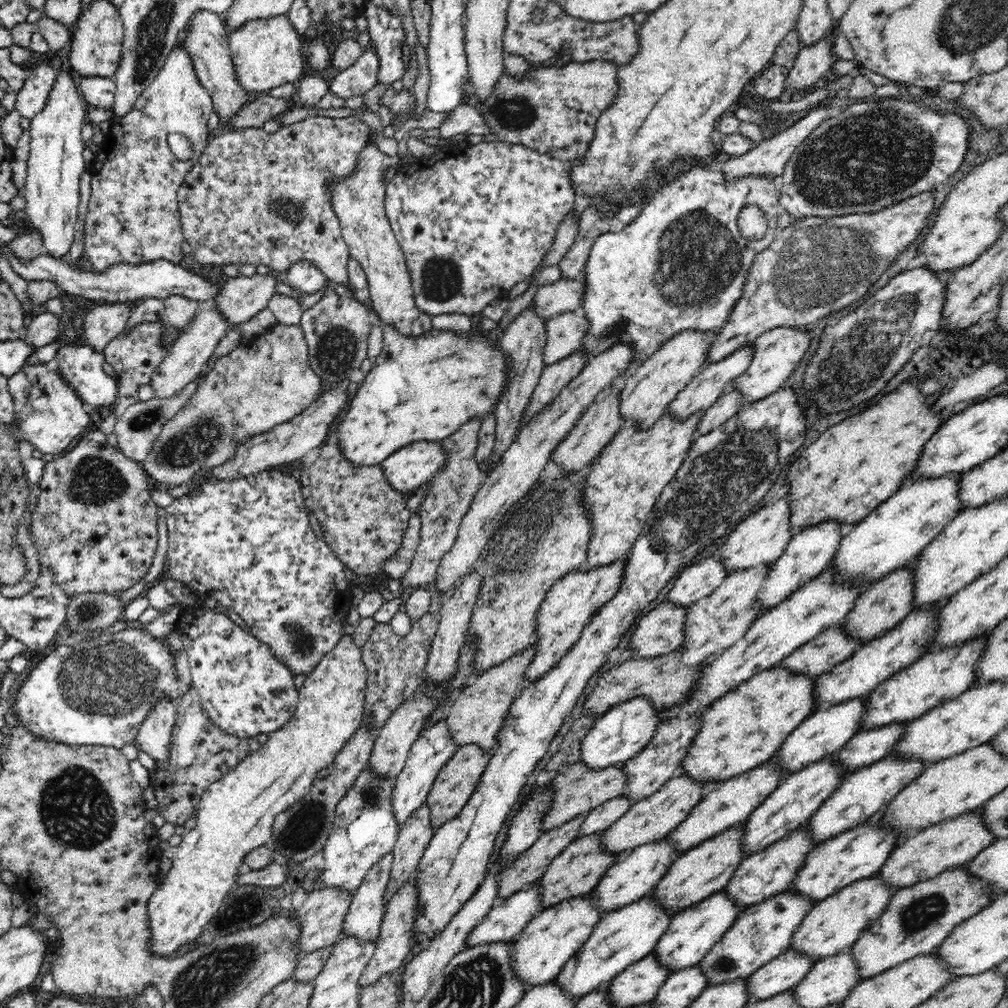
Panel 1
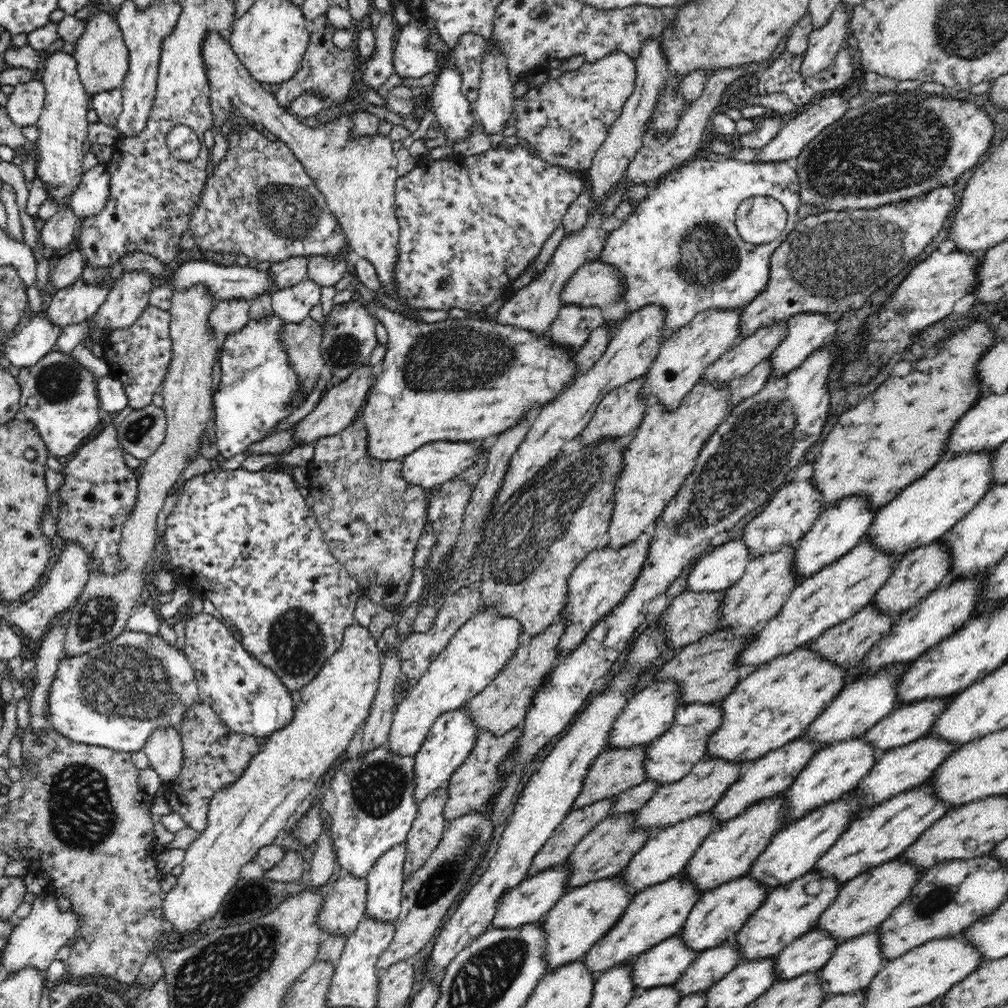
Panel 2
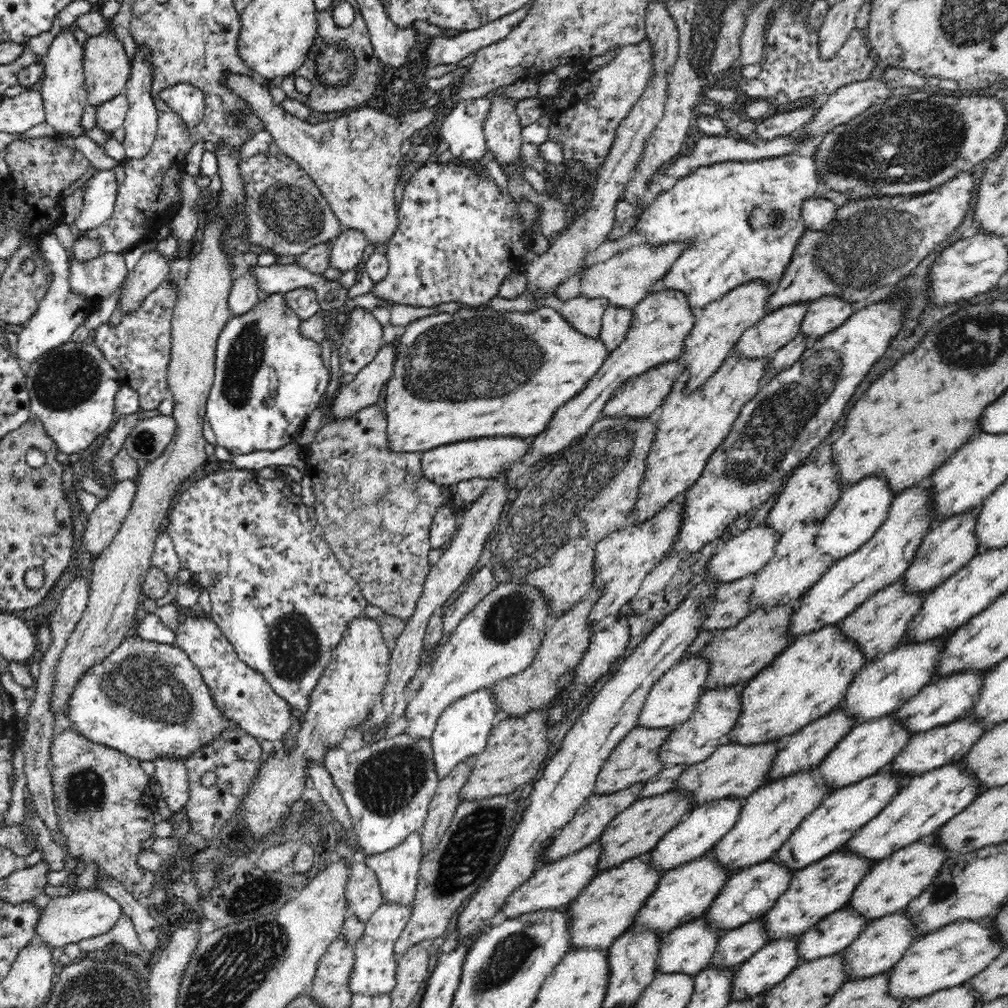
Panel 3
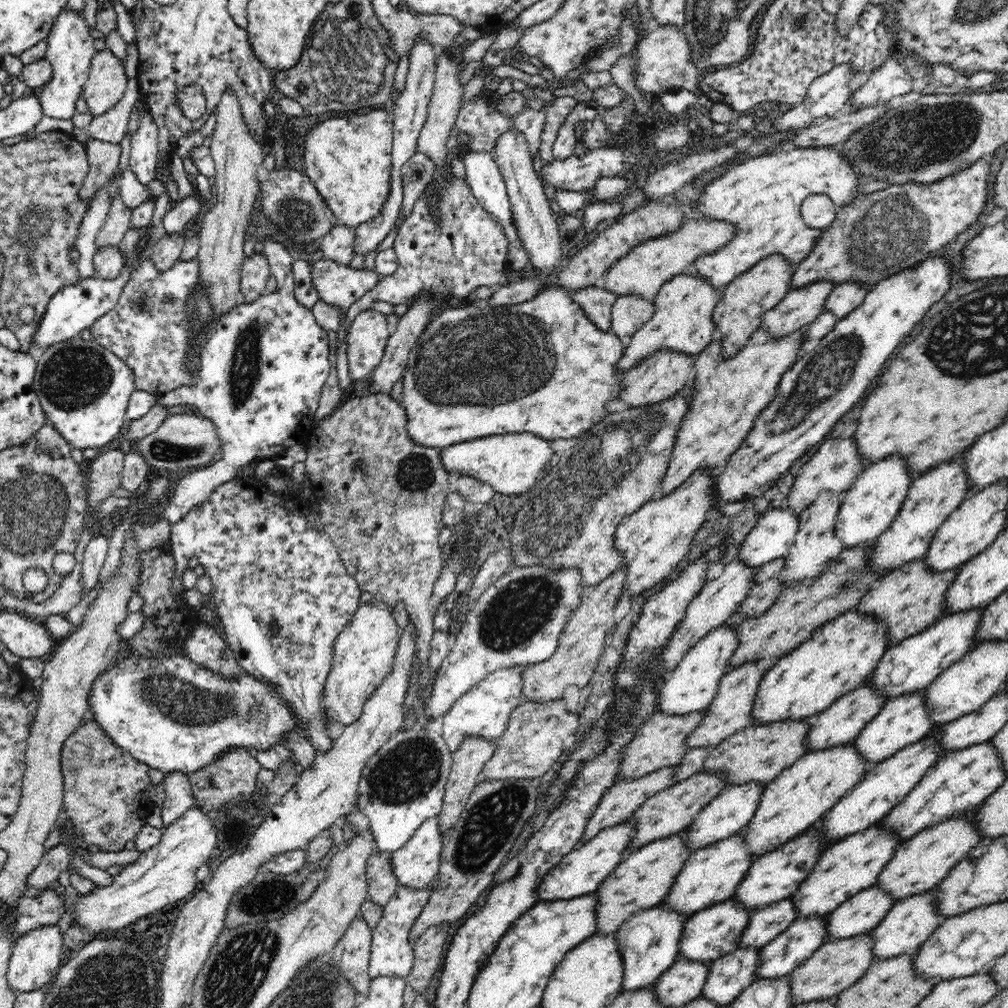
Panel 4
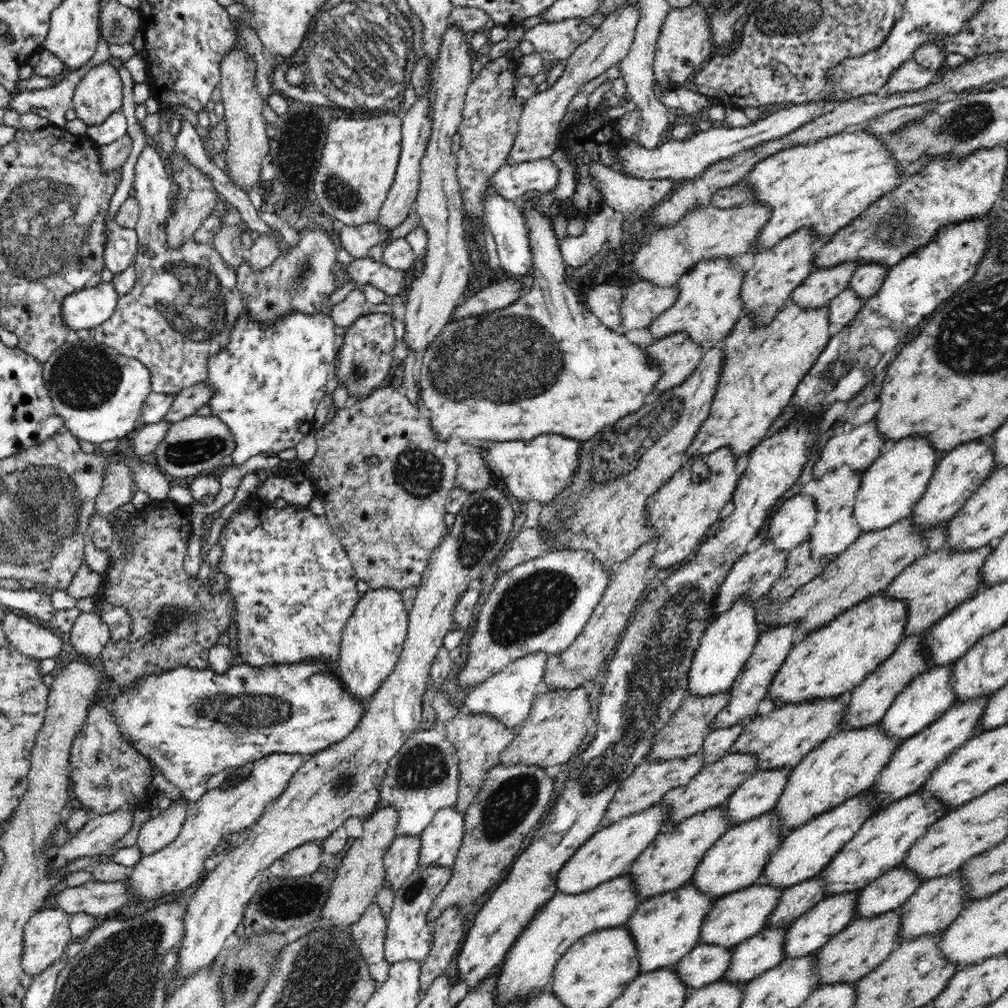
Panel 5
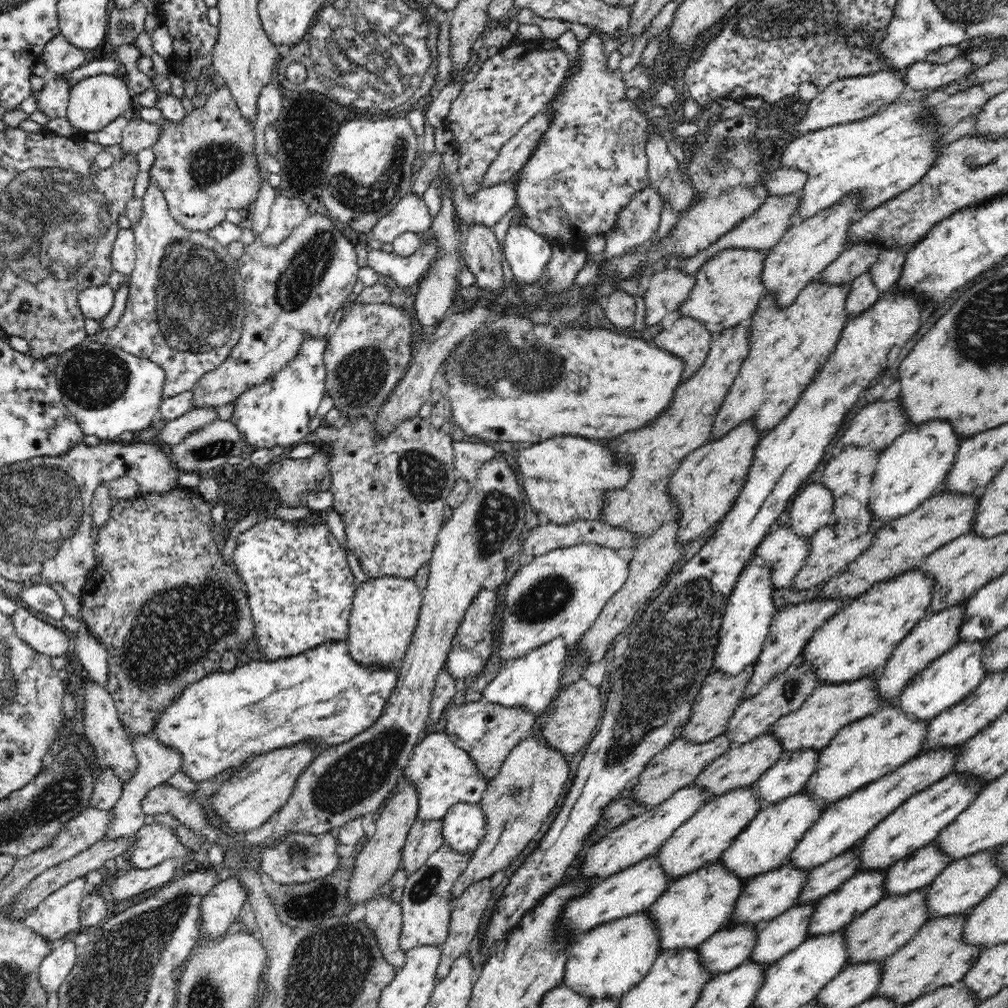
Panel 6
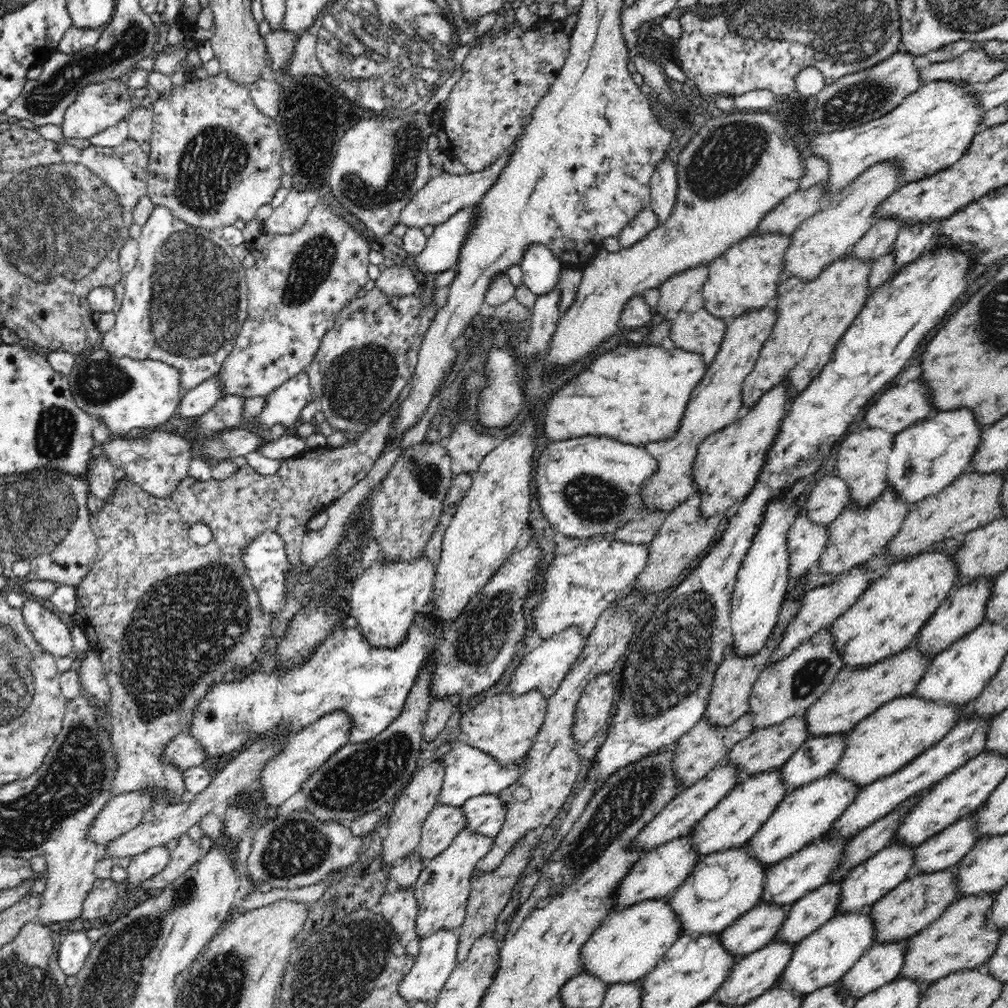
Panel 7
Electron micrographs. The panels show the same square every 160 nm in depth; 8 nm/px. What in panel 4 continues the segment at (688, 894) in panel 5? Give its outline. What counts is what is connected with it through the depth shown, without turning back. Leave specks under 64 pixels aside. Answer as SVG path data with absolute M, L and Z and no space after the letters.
M659 903L635 912L628 920L624 920L624 924L620 924L615 937L626 967L622 984L624 991L636 991L654 985L675 964L680 958L679 946L688 918L683 912L676 912L673 908L667 908L667 904Z

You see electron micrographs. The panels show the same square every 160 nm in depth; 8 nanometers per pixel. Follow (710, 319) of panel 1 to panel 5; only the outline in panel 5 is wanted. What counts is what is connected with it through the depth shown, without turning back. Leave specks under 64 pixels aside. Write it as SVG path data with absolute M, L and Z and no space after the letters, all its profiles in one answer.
M864 126L847 129L814 143L796 144L766 157L745 177L751 186L755 186L757 196L754 201L761 202L764 206L771 206L772 211L771 219L764 225L759 239L755 242L755 251L772 248L798 228L811 228L817 238L822 241L827 240L839 229L856 220L873 202L899 187L904 182L900 172L899 162L891 150L887 149L884 141Z

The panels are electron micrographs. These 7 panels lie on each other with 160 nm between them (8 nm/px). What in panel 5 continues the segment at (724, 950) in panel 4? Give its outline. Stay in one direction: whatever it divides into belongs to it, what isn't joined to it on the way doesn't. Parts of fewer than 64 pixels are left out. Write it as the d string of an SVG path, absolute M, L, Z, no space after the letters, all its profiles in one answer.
M759 881L717 898L712 910L707 914L707 918L703 920L703 926L699 932L699 943L735 947L738 943L754 936L766 926L769 916L776 905L779 904L782 895L783 889Z

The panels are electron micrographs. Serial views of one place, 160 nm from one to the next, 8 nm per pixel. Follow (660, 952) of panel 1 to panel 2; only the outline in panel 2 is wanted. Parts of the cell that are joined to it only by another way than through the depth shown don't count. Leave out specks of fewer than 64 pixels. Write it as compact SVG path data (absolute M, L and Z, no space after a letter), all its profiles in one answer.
M748 873L730 882L722 883L712 890L701 893L699 901L692 907L684 926L681 937L690 948L697 952L714 948L737 934L746 921L762 906L772 888L756 880Z

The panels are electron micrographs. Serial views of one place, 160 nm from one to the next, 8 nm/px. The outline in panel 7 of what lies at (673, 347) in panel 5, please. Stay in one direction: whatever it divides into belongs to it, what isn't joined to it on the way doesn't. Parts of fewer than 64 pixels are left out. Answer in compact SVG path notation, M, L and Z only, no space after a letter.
M704 306L692 314L677 311L671 318L668 345L701 354L709 365L720 350L729 319L714 316Z

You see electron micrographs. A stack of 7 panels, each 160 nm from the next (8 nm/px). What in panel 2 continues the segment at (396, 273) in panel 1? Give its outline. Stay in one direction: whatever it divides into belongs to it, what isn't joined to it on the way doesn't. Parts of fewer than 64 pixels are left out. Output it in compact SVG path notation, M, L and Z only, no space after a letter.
M218 32L208 34L208 40L203 45L203 56L209 79L209 99L215 113L215 126L218 126L214 132L215 145L210 151L211 171L220 164L230 149L230 143L223 130L224 126L227 127L230 110L236 110L239 121L249 118L258 127L262 127L276 135L279 141L288 145L289 150L303 164L308 176L316 183L316 186L324 195L329 209L334 213L345 232L348 246L354 257L368 259L376 269L376 273L378 273L378 279L381 282L380 291L383 291L384 294L394 294L394 289L392 289L392 268L396 266L399 240L399 222L395 211L395 184L399 176L396 173L398 158L392 148L394 143L392 134L381 136L379 132L376 132L372 135L354 137L353 114L342 115L329 123L318 126L308 126L302 123L300 119L298 120L298 116L280 106L272 91L266 89L262 83L259 83L248 73L248 70L232 51L229 42L223 40Z

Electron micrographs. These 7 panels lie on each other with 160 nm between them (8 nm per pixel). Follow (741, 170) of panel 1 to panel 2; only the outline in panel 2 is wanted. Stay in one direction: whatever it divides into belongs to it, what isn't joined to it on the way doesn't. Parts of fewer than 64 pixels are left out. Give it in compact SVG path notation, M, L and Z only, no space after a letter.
M835 91L828 97L820 96L812 103L806 105L803 111L794 119L789 120L786 126L782 127L778 136L760 149L756 156L756 162L780 162L780 160L795 161L797 156L816 138L824 128L840 120L851 108L850 99L846 99L842 94Z

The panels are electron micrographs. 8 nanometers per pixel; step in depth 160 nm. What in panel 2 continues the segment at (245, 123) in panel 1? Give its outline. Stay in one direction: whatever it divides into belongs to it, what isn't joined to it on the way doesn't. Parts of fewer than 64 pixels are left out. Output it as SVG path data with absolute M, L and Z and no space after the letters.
M322 14L314 20L307 19L307 28L310 32L310 44L304 55L303 64L292 79L285 80L278 90L273 93L280 106L289 110L290 104L304 93L316 93L322 97L327 105L341 105L351 98L351 92L358 78L356 74L360 70L357 49L348 46L340 49L333 42L333 36L338 31L327 18Z

